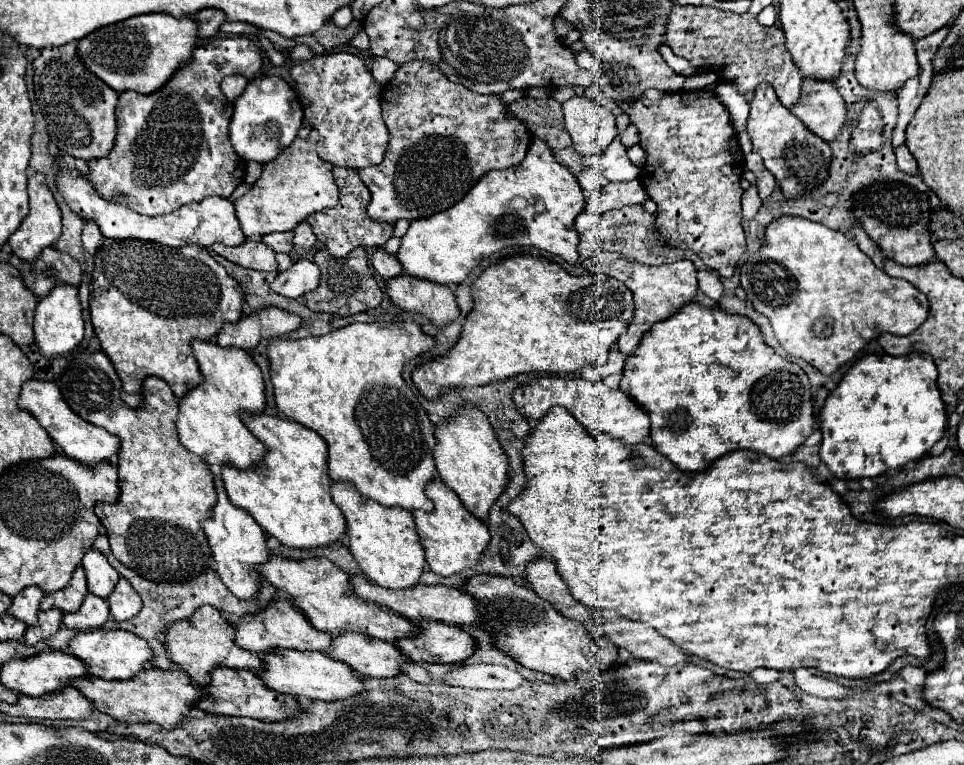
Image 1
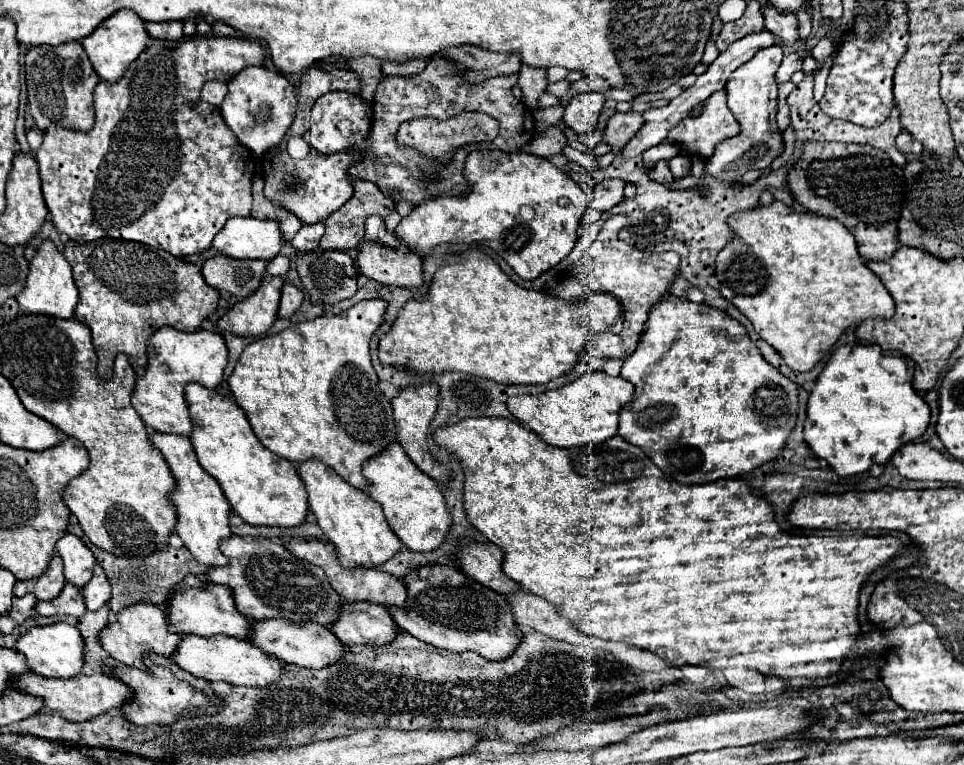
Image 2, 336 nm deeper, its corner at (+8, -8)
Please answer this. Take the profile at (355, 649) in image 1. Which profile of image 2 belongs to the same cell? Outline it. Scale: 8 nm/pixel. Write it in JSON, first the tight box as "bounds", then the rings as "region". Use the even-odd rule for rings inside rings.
{"bounds":[249,618,345,668],"region":[[[285,618],[253,620],[249,642],[259,646],[259,650],[263,650],[265,654],[275,656],[285,664],[297,664],[301,668],[325,668],[329,664],[335,664],[341,660],[341,654],[345,650],[345,646],[337,640],[337,636],[329,628],[317,626],[315,622],[295,624]]]}

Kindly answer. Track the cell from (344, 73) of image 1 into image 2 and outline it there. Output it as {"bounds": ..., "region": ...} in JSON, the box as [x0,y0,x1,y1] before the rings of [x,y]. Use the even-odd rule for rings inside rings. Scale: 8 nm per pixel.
{"bounds":[309,92,371,154],"region":[[[329,92],[317,98],[313,110],[311,110],[311,128],[309,128],[309,144],[323,152],[333,154],[347,150],[351,146],[363,146],[365,148],[365,136],[371,128],[371,122],[367,118],[369,102],[363,98],[355,98],[347,92]]]}

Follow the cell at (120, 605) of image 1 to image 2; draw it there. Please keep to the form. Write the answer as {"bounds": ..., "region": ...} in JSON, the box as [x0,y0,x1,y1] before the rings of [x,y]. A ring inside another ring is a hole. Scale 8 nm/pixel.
{"bounds":[81,564,111,610],"region":[[[95,564],[95,570],[93,570],[93,578],[81,588],[81,594],[85,598],[85,606],[87,610],[99,610],[109,598],[111,598],[111,586],[109,586],[109,580],[103,572],[103,568],[99,564]]]}

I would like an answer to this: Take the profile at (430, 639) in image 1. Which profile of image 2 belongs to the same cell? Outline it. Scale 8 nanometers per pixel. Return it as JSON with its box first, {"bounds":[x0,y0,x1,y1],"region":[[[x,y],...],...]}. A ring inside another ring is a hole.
{"bounds":[329,602,399,646],"region":[[[343,602],[341,618],[337,618],[329,630],[343,646],[385,646],[399,632],[389,616],[389,610],[373,602]]]}

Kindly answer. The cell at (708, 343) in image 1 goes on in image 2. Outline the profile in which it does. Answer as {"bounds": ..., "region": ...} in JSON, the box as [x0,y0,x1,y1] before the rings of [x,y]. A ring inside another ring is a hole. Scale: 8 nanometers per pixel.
{"bounds":[619,294,797,484],"region":[[[673,294],[663,296],[663,300],[657,302],[649,310],[649,318],[645,322],[645,332],[643,332],[635,352],[631,356],[627,356],[627,360],[621,368],[621,376],[635,386],[635,396],[633,396],[633,402],[619,412],[619,436],[623,436],[633,446],[639,446],[645,452],[645,456],[651,458],[659,470],[663,470],[669,478],[673,478],[681,484],[705,484],[705,482],[713,482],[713,480],[721,480],[721,478],[737,478],[741,474],[755,470],[757,466],[773,460],[783,450],[785,440],[791,434],[795,420],[797,420],[797,386],[793,382],[789,382],[789,378],[785,378],[777,368],[773,368],[773,366],[769,366],[769,362],[765,362],[759,348],[747,336],[747,330],[737,320],[729,318],[725,312],[721,312],[717,308],[711,308],[707,304],[695,304],[695,302],[677,298]]]}

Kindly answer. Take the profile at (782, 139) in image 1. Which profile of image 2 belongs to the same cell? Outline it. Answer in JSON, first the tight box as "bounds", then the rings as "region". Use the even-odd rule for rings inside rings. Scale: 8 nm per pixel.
{"bounds":[705,44,783,180],"region":[[[779,44],[759,50],[749,62],[739,66],[727,80],[725,92],[729,110],[741,126],[741,132],[715,148],[715,154],[707,158],[705,172],[717,180],[739,180],[747,170],[769,168],[771,162],[781,154],[783,140],[775,122],[777,114],[777,82],[775,72],[783,60],[783,48]]]}

